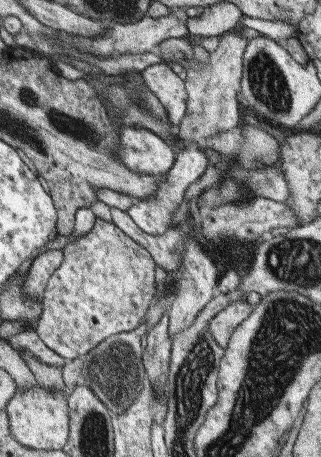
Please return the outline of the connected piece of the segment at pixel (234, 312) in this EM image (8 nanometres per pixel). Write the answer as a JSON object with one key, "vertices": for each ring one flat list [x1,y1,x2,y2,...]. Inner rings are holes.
{"vertices":[[239,299,226,305,210,320,210,333,223,350,228,347,232,332,242,321,251,316,254,308,254,305]]}

